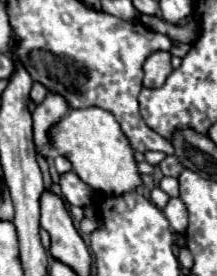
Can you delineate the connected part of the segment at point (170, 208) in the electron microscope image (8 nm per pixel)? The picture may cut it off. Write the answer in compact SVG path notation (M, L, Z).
M169 198L165 206L165 216L175 232L183 234L187 230L187 208L181 198Z

